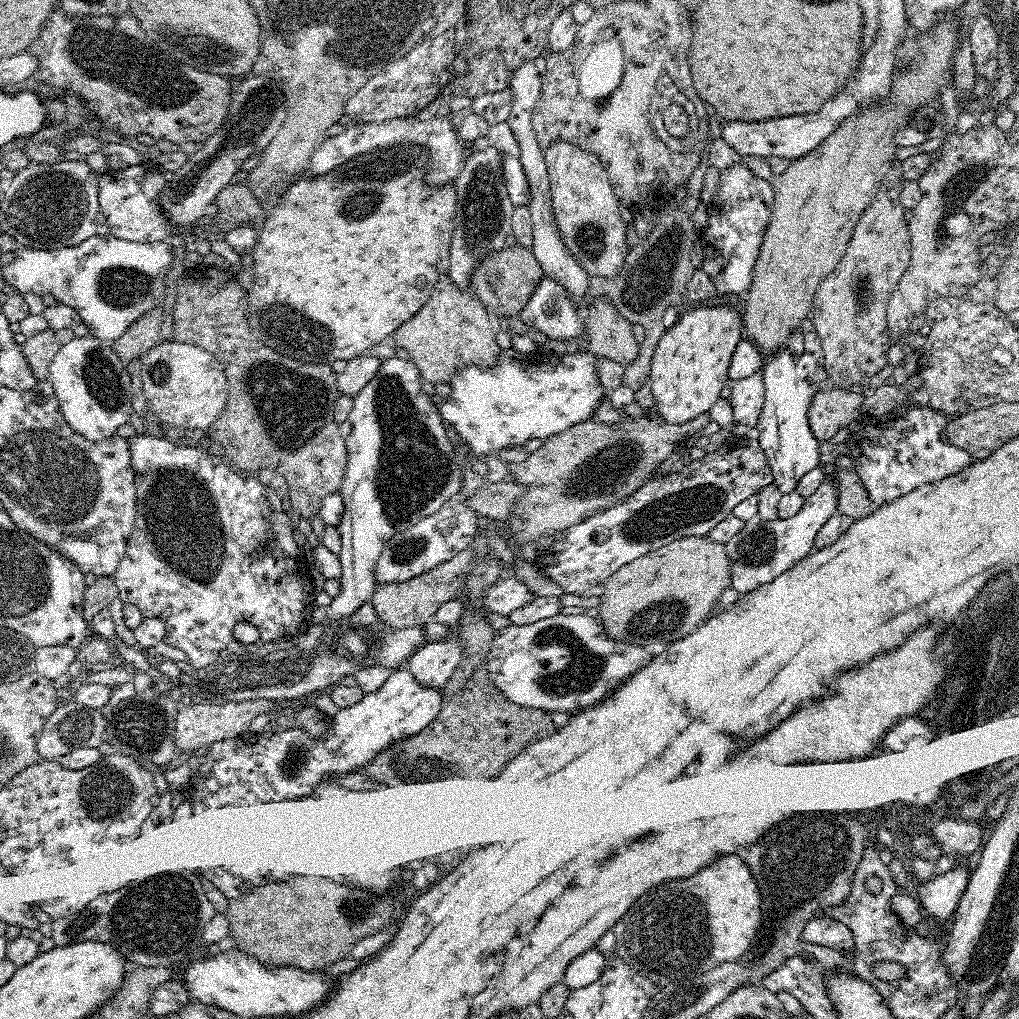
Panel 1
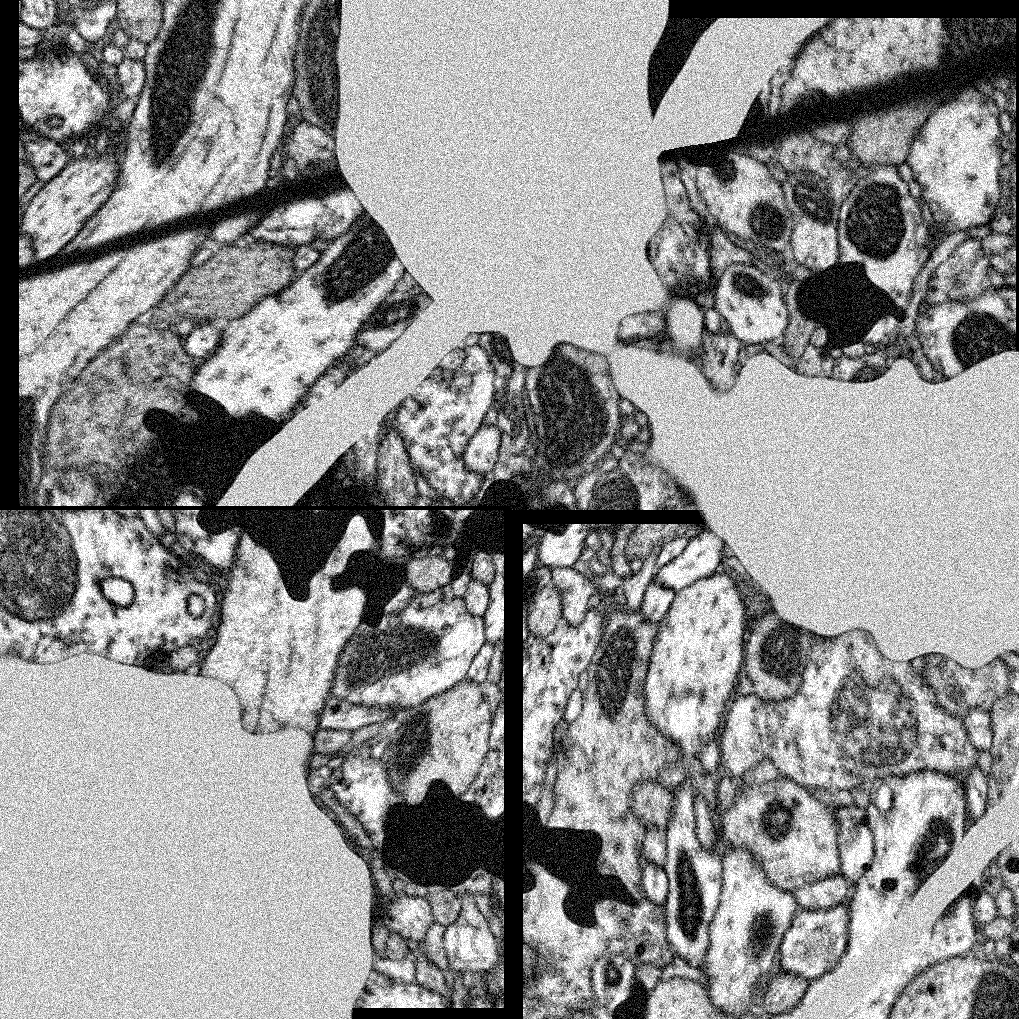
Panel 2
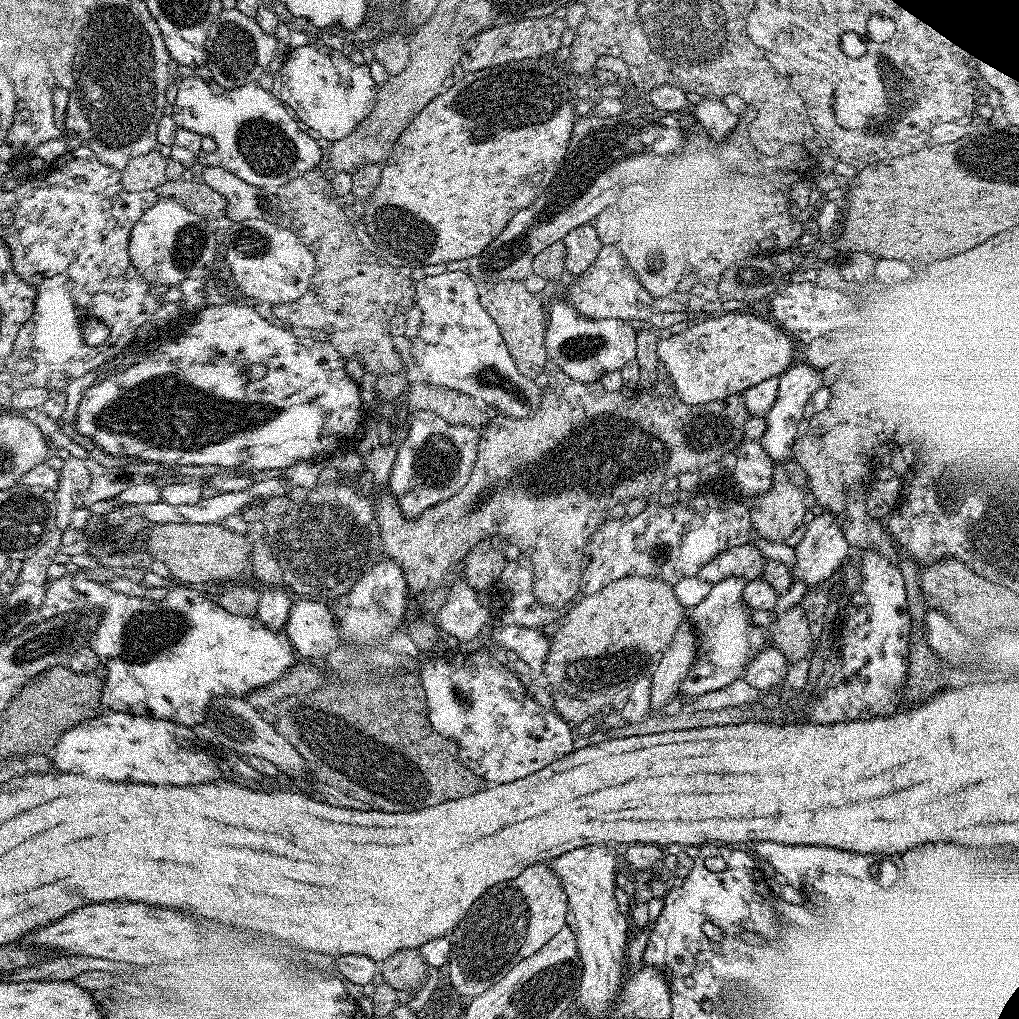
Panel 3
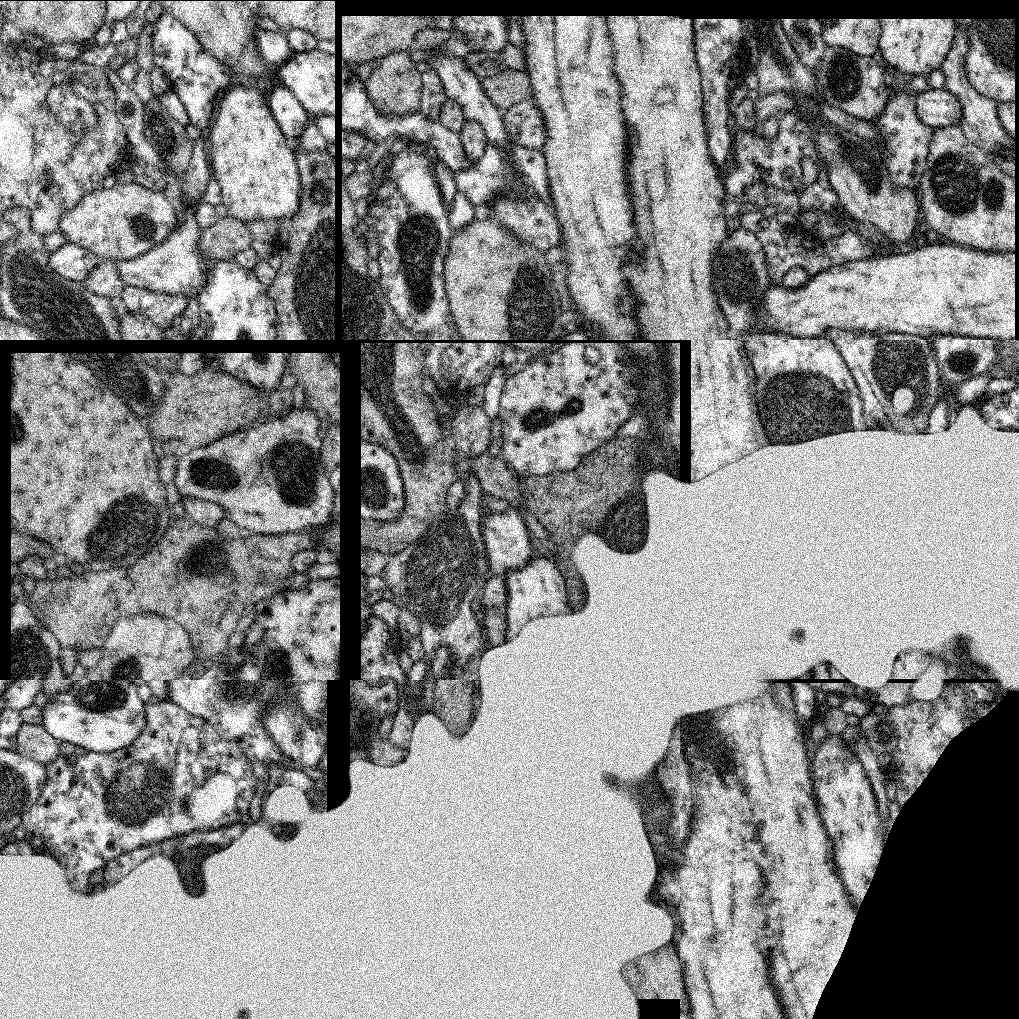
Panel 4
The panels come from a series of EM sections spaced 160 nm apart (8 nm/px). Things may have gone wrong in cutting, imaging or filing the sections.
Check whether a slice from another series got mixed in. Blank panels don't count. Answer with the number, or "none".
none

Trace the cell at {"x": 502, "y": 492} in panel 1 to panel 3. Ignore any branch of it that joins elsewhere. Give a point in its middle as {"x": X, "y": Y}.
{"x": 452, "y": 405}

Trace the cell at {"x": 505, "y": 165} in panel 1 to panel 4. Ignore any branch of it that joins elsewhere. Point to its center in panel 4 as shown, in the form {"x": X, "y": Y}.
{"x": 74, "y": 263}

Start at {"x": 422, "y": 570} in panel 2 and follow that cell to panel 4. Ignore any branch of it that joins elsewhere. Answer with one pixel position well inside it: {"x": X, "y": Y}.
{"x": 508, "y": 87}

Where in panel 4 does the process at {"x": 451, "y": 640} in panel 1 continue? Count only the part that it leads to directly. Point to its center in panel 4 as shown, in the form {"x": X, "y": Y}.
{"x": 506, "y": 538}

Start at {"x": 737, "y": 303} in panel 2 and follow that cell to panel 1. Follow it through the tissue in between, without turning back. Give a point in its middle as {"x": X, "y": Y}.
{"x": 92, "y": 388}

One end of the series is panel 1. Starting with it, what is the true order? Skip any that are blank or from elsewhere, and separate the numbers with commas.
1, 4, 3, 2

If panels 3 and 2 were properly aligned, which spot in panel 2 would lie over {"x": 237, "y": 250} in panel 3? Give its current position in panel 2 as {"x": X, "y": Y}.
{"x": 765, "y": 233}

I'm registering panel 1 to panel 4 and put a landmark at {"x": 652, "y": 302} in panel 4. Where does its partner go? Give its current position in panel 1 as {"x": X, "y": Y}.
{"x": 731, "y": 727}

